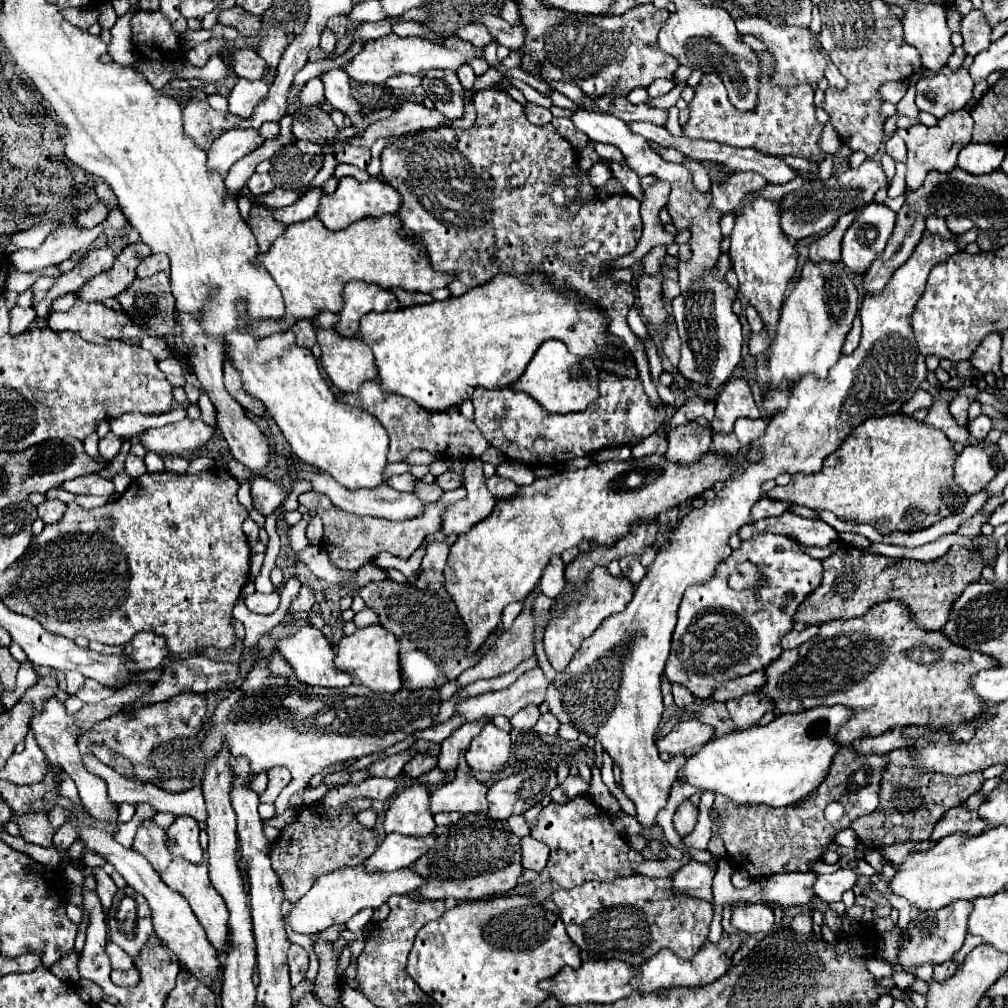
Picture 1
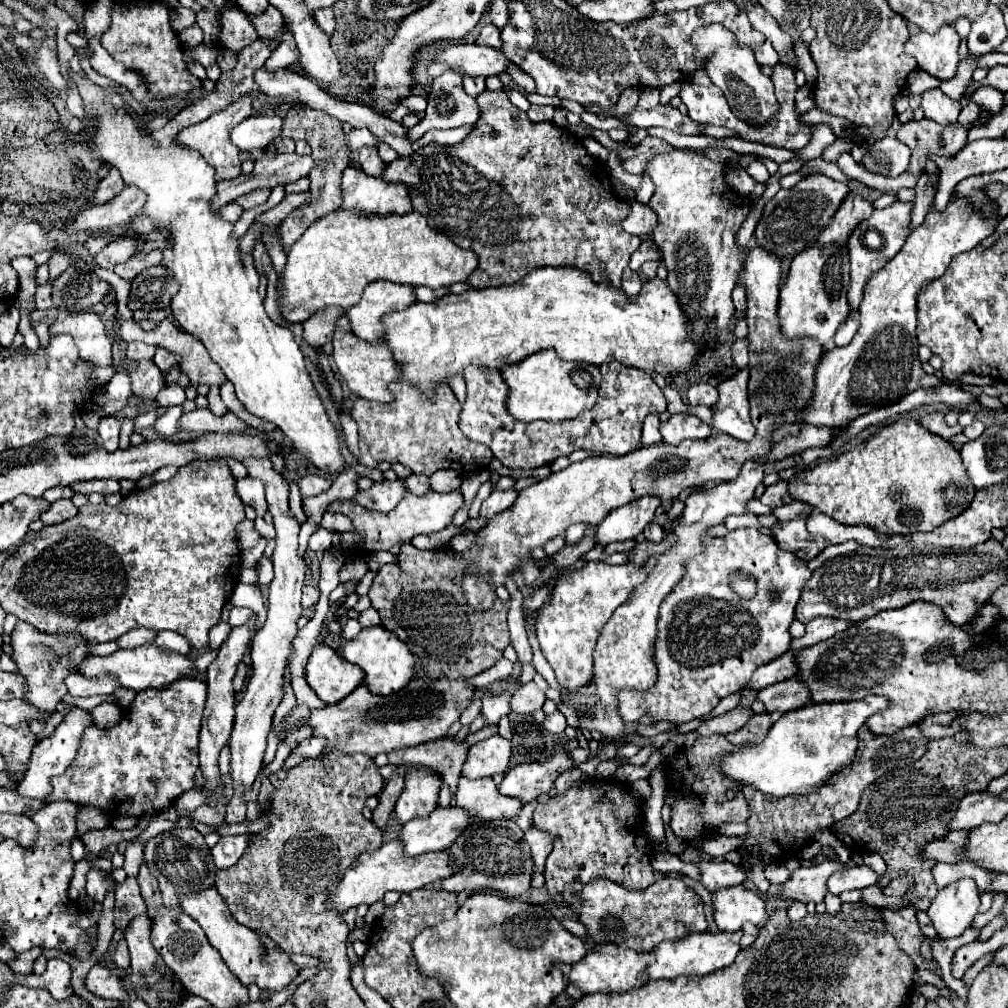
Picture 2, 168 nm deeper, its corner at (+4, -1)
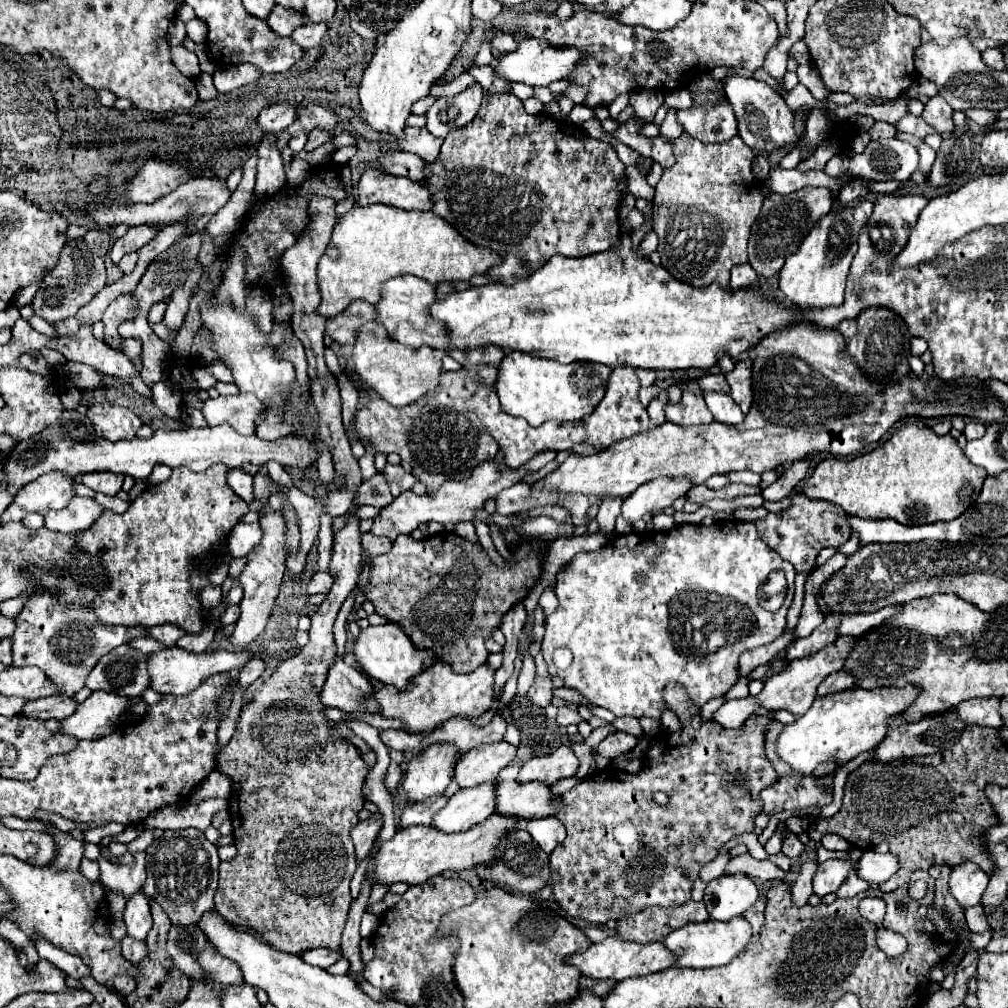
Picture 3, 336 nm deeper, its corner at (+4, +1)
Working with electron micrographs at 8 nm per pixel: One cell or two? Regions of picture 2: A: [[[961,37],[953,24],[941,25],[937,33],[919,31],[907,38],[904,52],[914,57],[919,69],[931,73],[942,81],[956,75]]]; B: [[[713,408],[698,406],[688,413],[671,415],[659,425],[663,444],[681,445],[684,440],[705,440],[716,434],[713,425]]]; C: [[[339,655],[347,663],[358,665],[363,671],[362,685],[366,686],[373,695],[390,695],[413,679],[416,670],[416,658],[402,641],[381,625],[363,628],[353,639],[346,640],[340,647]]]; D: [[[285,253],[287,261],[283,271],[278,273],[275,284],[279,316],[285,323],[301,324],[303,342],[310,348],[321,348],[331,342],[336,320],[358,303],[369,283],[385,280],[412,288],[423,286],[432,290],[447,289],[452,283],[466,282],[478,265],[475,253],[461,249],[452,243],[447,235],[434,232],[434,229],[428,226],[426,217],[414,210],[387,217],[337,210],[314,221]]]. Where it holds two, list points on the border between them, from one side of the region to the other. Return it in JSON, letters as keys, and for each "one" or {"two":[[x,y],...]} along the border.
{"A":"one","B":{"two":[[688,413],[696,415],[709,427],[711,433]]},"C":"one","D":{"two":[[345,311],[341,307],[327,307],[314,312],[301,324]]}}

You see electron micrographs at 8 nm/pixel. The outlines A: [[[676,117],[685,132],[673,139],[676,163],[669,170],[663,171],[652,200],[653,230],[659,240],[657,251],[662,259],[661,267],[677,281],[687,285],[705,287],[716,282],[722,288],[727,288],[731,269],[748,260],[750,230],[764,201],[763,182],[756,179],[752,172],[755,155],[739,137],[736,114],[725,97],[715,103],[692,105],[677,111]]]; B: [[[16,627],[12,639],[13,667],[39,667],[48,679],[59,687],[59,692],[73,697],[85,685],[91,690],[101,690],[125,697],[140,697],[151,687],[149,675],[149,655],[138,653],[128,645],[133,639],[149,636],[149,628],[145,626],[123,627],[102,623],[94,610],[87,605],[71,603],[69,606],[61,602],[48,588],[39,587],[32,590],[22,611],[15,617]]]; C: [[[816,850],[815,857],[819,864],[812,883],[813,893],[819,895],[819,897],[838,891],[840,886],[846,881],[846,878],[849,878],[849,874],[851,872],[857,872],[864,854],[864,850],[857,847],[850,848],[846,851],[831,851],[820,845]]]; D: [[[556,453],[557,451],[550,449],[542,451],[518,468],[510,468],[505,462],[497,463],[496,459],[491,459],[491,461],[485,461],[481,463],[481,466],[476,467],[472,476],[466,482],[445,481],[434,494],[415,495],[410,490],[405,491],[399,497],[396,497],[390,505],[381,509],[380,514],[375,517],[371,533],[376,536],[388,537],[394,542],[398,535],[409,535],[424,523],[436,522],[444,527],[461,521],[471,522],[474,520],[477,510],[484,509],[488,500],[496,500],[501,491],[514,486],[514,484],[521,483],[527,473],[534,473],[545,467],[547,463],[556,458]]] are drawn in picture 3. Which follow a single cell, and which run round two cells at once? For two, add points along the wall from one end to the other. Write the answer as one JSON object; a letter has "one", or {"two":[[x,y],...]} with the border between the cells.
{"A":{"two":[[684,132],[703,142],[712,143],[728,141],[735,135],[738,136]]},"B":{"two":[[127,643],[122,642],[106,652],[85,678],[86,684]]},"C":{"two":[[849,850],[844,858],[828,858],[819,864]]},"D":"one"}

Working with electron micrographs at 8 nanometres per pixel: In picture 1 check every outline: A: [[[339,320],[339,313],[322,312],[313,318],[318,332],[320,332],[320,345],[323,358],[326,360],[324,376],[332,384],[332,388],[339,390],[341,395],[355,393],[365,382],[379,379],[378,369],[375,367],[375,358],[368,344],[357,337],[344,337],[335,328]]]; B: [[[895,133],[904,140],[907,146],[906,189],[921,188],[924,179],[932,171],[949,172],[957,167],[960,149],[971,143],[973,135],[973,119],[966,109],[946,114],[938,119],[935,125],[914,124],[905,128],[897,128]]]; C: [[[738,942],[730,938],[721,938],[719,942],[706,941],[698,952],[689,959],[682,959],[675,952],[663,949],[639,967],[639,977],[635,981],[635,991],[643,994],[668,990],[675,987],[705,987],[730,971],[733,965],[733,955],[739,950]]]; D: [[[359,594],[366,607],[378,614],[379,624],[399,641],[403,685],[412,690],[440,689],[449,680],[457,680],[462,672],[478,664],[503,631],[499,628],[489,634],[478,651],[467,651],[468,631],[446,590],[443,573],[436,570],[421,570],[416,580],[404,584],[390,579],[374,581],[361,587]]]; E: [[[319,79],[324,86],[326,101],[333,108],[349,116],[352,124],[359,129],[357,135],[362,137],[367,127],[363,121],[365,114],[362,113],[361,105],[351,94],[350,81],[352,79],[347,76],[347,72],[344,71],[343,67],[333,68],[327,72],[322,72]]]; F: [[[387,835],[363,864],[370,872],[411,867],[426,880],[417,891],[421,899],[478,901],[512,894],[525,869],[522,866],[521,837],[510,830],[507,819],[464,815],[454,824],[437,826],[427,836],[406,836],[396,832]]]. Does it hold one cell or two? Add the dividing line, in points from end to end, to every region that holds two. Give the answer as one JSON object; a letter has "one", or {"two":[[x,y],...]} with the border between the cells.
{"A":"one","B":"one","C":"one","D":"one","E":"one","F":{"two":[[435,831],[436,841],[434,847],[424,855],[421,855],[410,866]]}}

